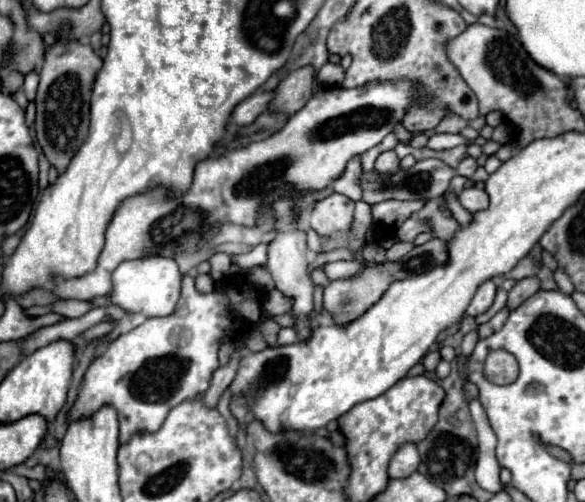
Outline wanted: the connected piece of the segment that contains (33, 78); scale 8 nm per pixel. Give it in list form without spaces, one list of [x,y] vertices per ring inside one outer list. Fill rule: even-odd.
[[[31,71],[31,73],[25,77],[25,85],[23,85],[25,95],[27,95],[27,99],[29,99],[29,101],[33,101],[33,99],[35,99],[37,83],[39,83],[39,73],[37,73],[37,71]]]

